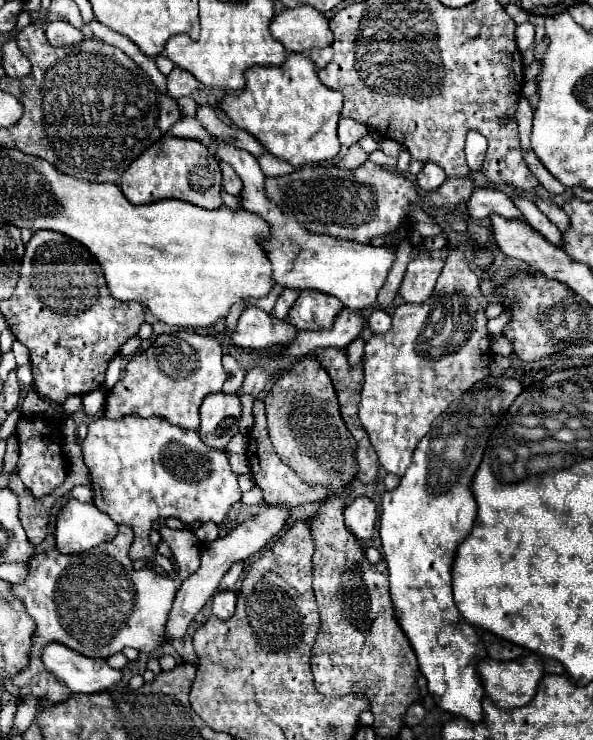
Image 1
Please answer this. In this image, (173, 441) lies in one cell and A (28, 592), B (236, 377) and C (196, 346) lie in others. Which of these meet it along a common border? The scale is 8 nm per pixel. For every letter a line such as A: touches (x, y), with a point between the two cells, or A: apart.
A: touches (132, 540)
B: apart
C: touches (151, 416)

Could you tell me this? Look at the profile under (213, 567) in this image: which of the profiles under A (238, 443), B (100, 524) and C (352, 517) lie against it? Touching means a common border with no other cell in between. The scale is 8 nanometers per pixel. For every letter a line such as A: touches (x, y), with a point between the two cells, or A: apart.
A: apart
B: apart
C: apart

